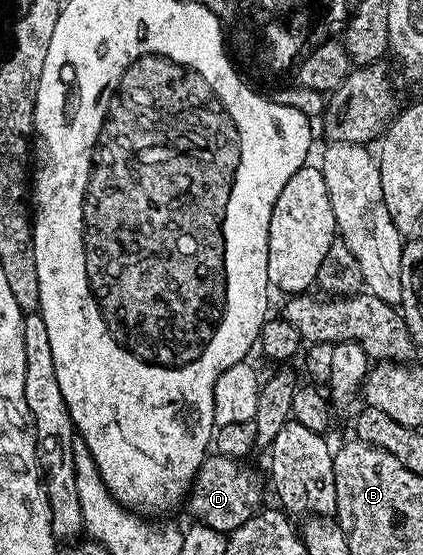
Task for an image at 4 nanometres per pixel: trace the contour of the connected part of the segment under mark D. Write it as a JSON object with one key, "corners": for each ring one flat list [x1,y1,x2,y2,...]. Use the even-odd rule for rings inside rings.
{"corners":[[217,453,207,454,206,460,200,465,200,469,196,473,193,485,190,486,190,494,188,496,188,507,190,503,190,511,194,514,193,518,197,522,208,525,212,529,229,533,240,525,244,525,244,521,248,521,263,506,262,503,262,479,250,467,245,467,245,462,229,459]]}

